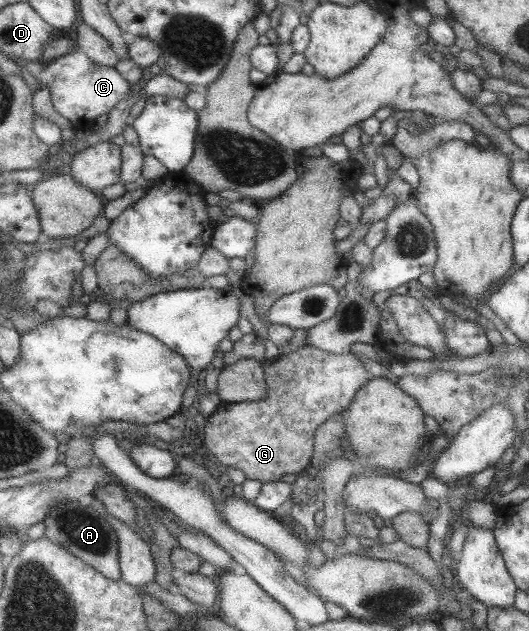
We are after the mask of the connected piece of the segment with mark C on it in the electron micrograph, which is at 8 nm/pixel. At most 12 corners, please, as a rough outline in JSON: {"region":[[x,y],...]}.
{"region":[[77,44],[35,77],[54,109],[91,128],[132,93]]}

